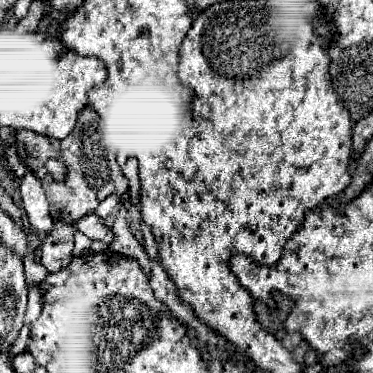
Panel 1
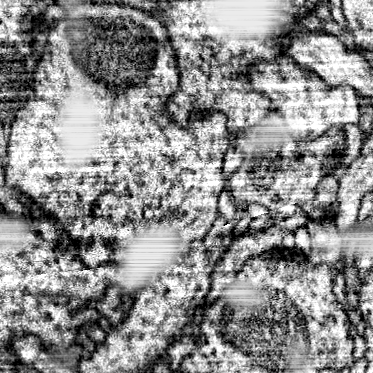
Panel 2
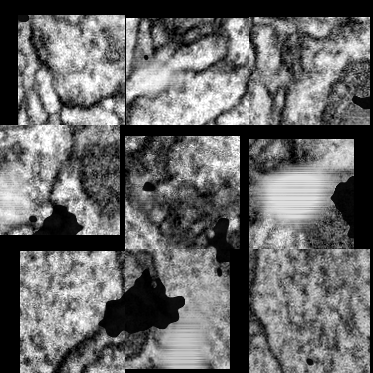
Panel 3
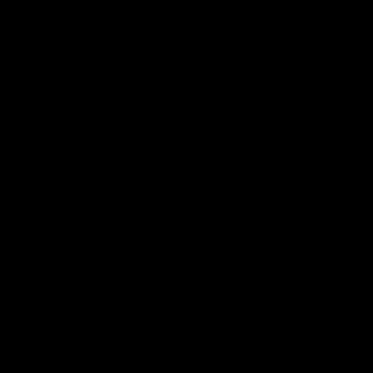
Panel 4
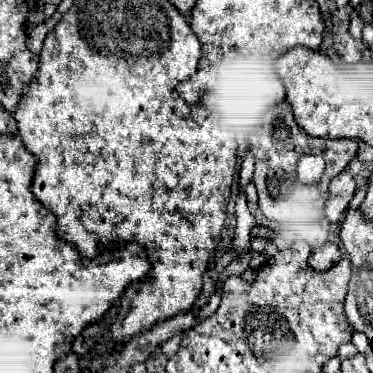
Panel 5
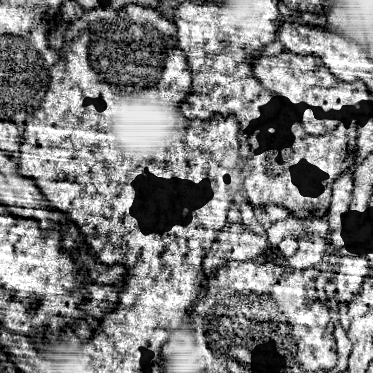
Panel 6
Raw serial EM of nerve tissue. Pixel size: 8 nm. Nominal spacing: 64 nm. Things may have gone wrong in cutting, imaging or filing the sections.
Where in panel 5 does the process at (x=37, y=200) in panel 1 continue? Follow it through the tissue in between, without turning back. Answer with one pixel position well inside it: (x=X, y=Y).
(x=342, y=189)

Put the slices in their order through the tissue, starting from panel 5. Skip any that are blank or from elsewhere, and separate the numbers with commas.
5, 1, 2, 6, 3

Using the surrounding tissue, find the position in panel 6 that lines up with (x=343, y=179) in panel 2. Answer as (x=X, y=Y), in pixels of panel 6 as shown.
(x=356, y=176)

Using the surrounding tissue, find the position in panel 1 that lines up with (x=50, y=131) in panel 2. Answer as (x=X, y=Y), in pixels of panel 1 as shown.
(x=309, y=128)

